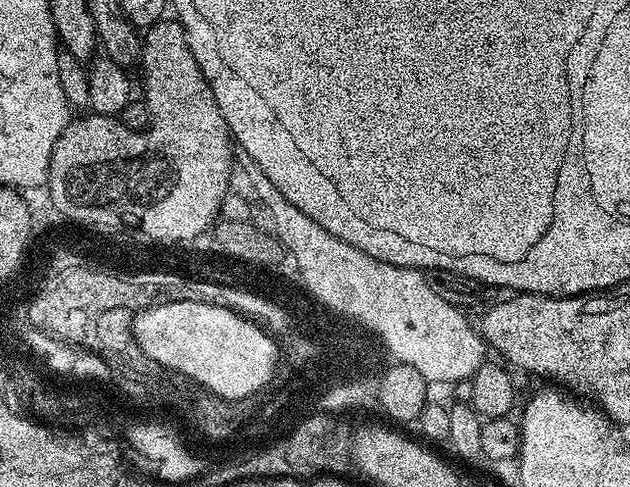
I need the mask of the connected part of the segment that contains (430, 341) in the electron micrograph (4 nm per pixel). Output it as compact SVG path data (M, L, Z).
M237 151L234 160L239 171L240 168L244 171L253 194L268 207L271 231L281 243L292 244L299 269L308 276L308 284L312 284L312 292L316 292L320 300L328 300L328 304L336 304L336 308L344 308L344 312L368 320L368 324L388 340L392 352L404 356L429 385L455 386L460 380L472 379L478 366L486 362L484 337L461 309L430 290L427 275L419 267L399 268L378 262L378 258L370 258L370 254L362 254L362 250L334 238L334 234L322 230L314 218L306 218L294 202L286 202L278 186L262 174L250 154Z

